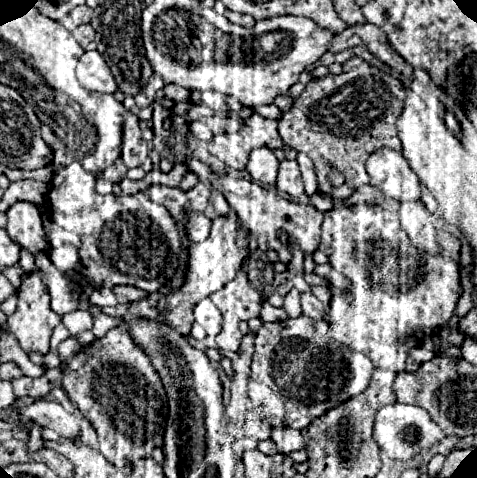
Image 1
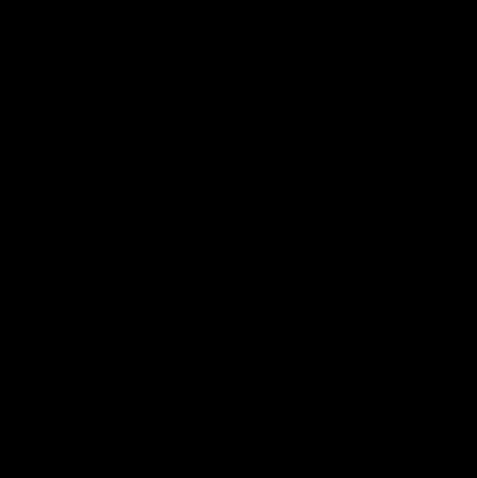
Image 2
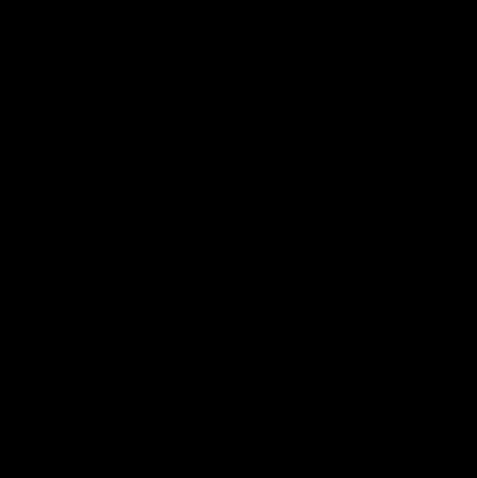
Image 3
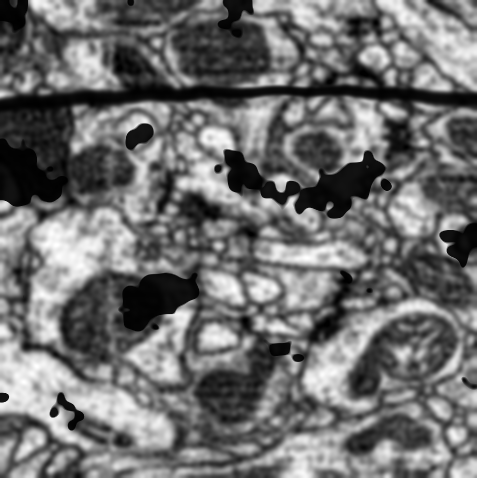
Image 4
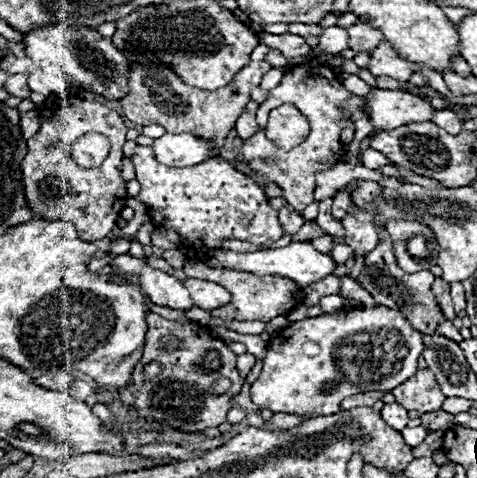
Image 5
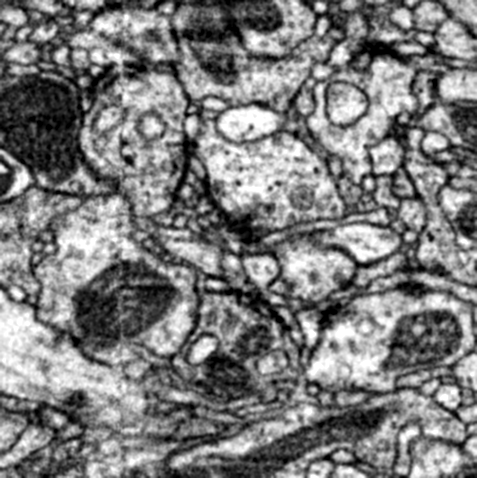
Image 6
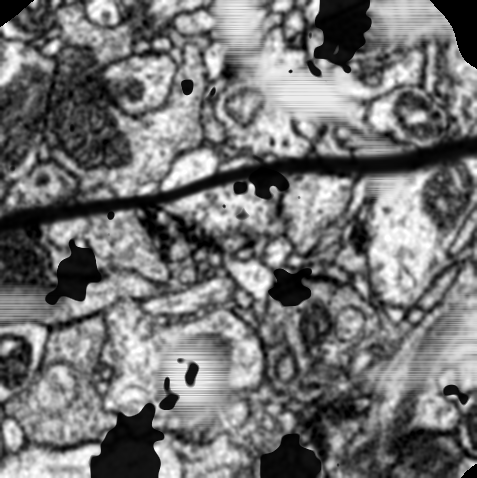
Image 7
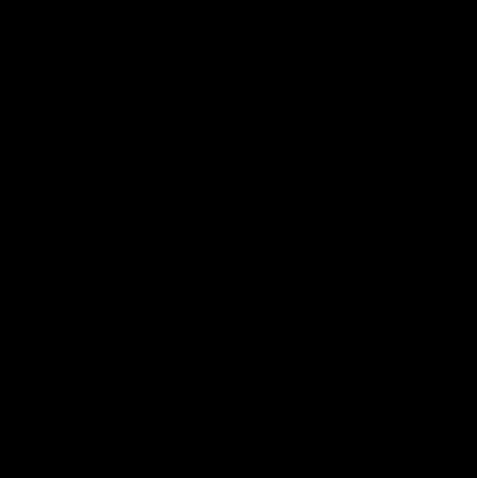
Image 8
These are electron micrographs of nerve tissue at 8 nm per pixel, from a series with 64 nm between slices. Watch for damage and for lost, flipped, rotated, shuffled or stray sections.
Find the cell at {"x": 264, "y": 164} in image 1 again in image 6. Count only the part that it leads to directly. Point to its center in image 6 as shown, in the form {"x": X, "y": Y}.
{"x": 262, "y": 270}

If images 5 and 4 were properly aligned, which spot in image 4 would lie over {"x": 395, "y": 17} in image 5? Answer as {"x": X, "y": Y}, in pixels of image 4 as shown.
{"x": 444, "y": 34}

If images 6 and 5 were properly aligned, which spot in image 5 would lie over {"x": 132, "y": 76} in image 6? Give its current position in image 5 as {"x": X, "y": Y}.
{"x": 74, "y": 101}

